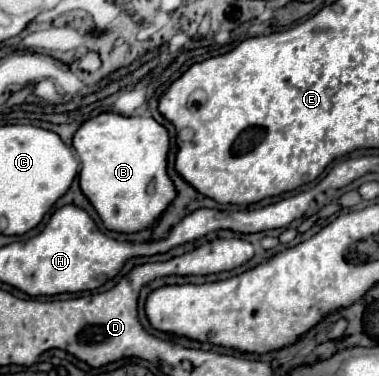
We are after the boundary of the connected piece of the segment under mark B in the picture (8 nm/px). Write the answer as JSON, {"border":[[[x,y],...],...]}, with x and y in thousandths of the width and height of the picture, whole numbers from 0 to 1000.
{"border":[[[266,301],[208,338],[193,364],[193,391],[214,428],[208,492],[288,614],[377,614],[409,598],[456,540],[467,503],[441,455],[446,380],[446,348],[404,311]]]}

